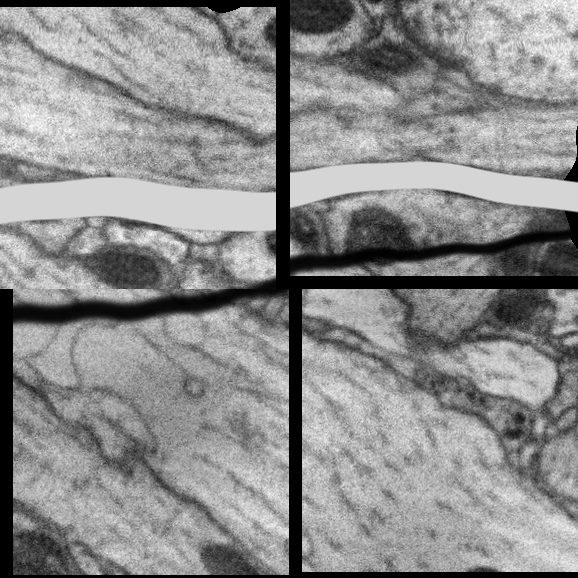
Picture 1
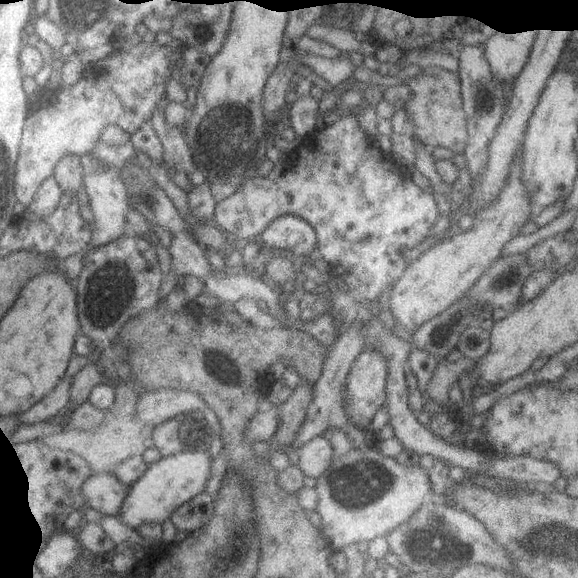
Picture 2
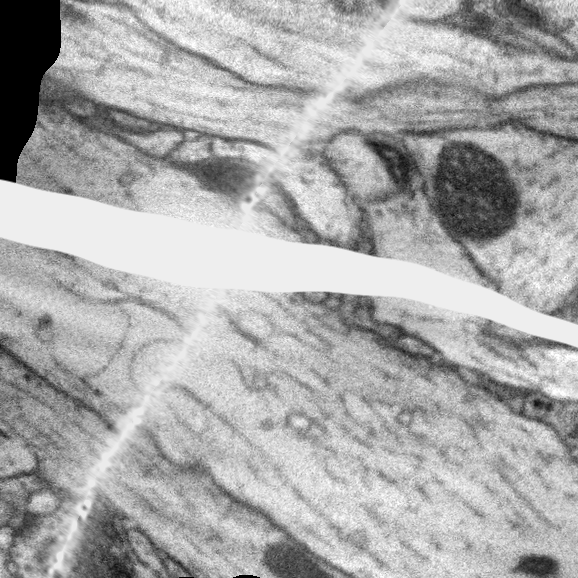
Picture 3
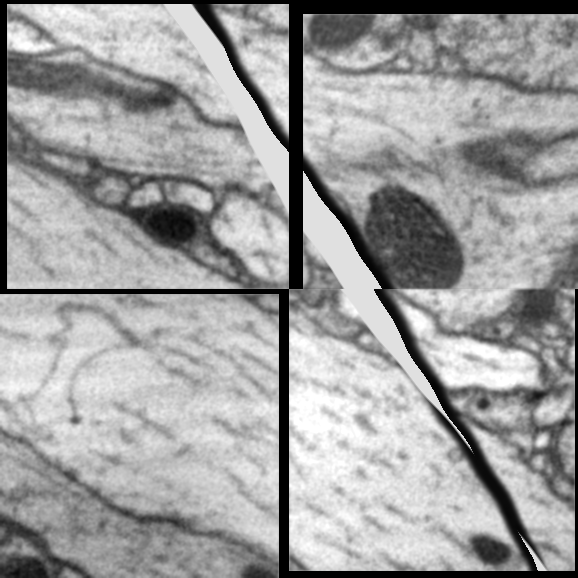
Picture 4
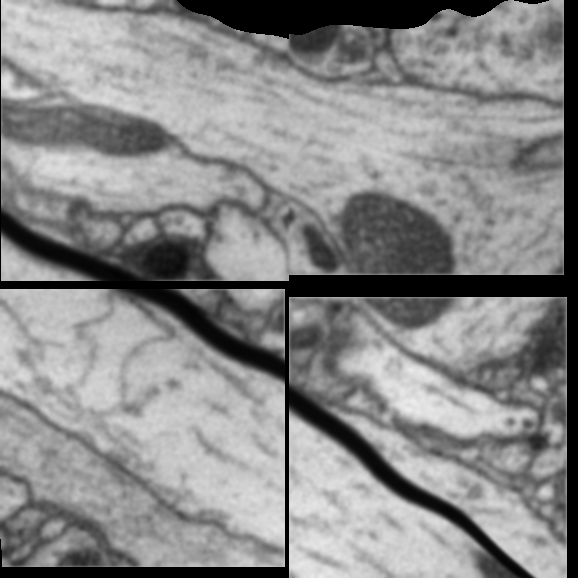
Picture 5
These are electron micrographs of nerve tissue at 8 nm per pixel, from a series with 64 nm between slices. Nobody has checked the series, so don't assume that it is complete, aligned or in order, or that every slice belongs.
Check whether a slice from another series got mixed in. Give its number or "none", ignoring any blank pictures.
2

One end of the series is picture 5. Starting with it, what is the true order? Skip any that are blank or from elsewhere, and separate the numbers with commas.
5, 4, 3, 1

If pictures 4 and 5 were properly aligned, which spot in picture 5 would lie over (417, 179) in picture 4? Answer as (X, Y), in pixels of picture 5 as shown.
(395, 185)

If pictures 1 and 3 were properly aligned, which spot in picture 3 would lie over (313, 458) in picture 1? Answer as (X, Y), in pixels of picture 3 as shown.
(375, 457)

